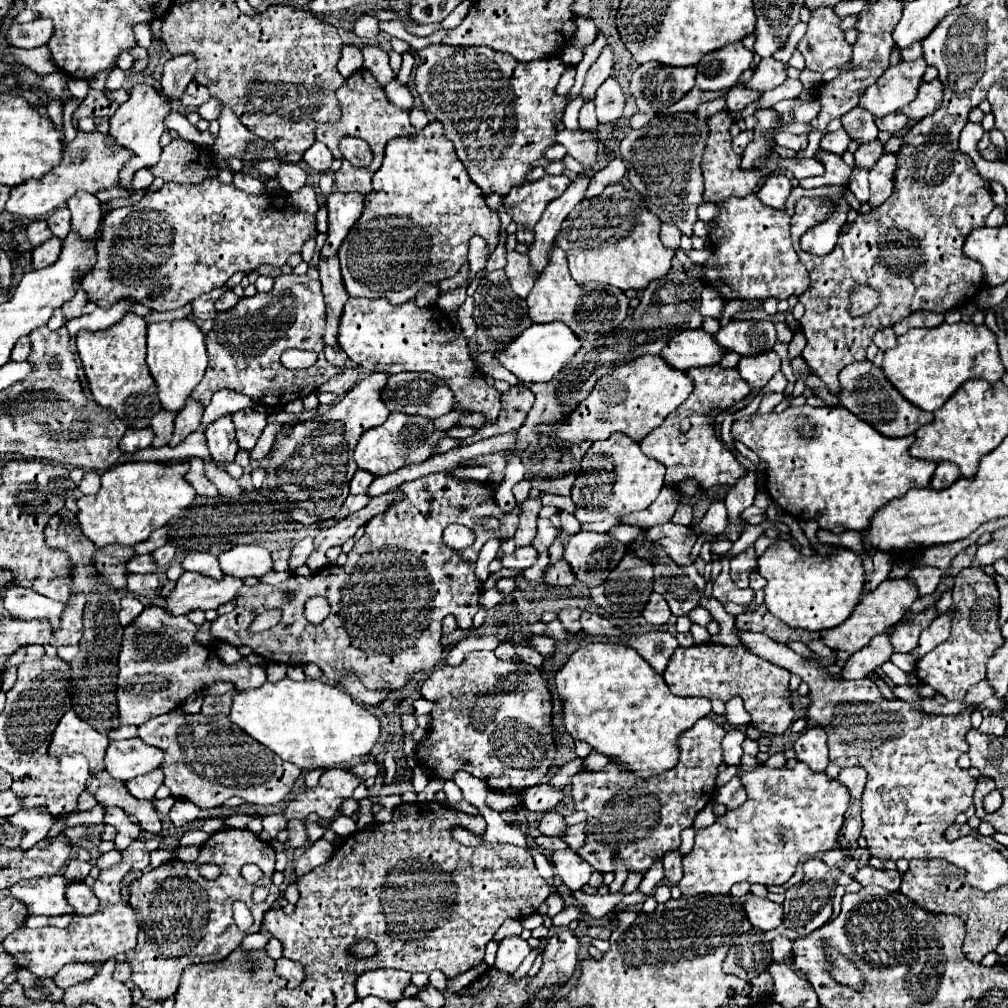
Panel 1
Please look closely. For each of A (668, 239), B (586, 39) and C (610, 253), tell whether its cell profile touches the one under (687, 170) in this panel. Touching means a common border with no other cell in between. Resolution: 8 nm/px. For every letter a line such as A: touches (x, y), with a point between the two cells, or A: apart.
A: touches (673, 224)
B: apart
C: touches (652, 212)

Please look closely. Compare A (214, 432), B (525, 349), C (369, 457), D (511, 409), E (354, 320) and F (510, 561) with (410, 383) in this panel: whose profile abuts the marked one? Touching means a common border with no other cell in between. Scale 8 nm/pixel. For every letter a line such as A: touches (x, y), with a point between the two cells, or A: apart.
A: apart
B: apart
C: touches (412, 415)
D: apart
E: touches (435, 377)
F: apart

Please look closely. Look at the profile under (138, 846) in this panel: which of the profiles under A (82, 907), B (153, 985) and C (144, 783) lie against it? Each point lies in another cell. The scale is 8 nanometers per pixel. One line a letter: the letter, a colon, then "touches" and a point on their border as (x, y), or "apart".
A: touches (98, 905)
B: touches (137, 924)
C: apart

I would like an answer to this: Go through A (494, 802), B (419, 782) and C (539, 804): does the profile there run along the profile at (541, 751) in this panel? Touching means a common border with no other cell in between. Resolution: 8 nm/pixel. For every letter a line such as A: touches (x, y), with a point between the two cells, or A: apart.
A: touches (504, 793)
B: touches (427, 775)
C: touches (530, 786)

